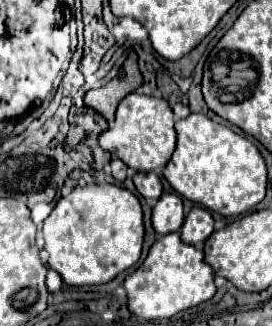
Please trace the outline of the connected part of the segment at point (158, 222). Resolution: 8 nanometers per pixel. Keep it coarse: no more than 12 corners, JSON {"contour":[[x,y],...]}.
{"contour":[[164,193],[152,209],[158,235],[180,231],[180,195]]}

